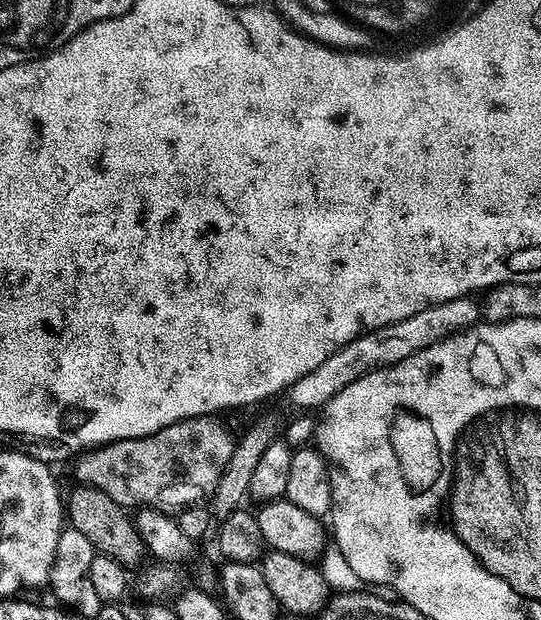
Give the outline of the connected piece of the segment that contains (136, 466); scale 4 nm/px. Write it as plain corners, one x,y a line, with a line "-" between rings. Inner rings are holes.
217,415
193,416
187,420
177,420
172,426
164,426
147,436
114,440
100,448
89,449
77,461
78,476
83,485
100,490
121,504
127,510
161,509
181,510
197,505
205,498
213,497
214,488
220,482
222,471
232,458
236,443
235,433
230,433
228,425

